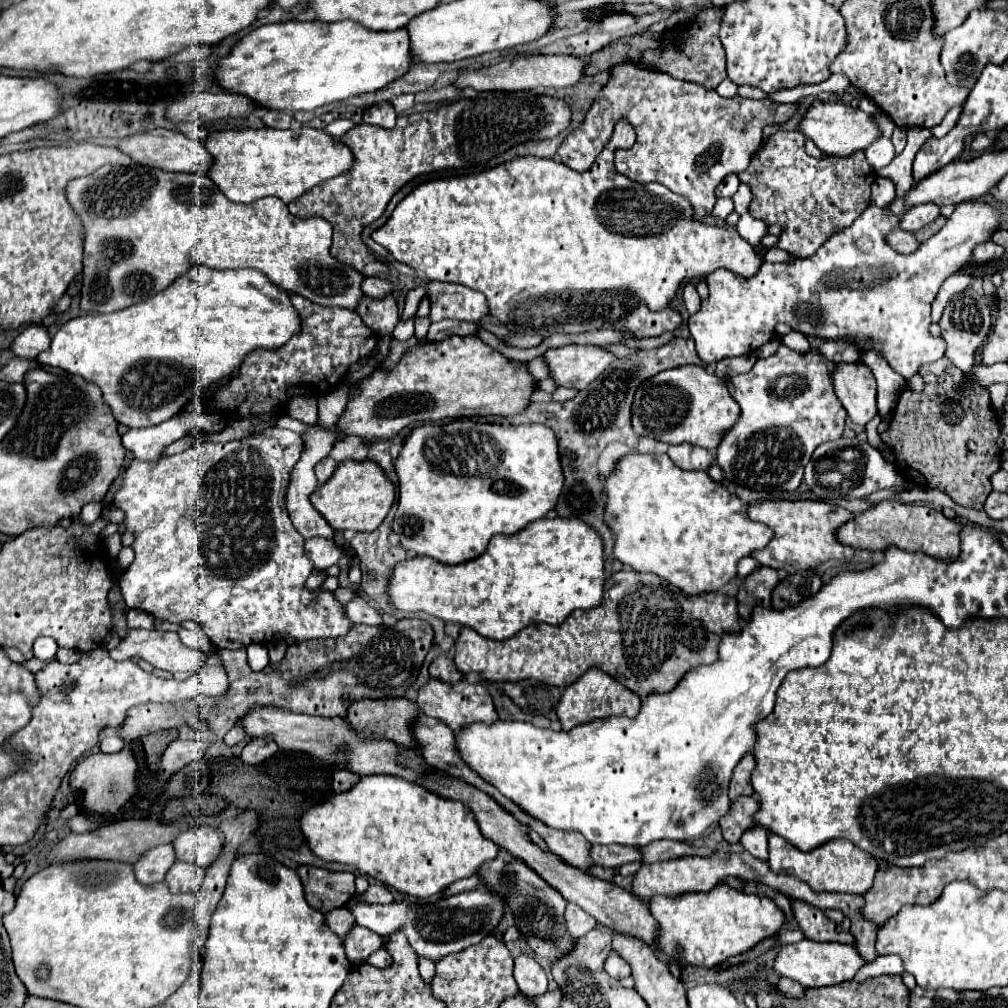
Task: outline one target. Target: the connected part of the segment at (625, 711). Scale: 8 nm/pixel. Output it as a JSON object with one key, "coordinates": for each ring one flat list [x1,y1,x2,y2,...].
{"coordinates":[[590,668,582,678,578,678,576,682,572,682,570,686,566,686,558,706,556,706,556,714,558,720,562,722,562,730,572,730,578,724,586,724,598,718,608,718,608,716,628,716,634,718,640,712,640,698,638,694,634,694,632,690,626,690,626,686,622,686,618,680,610,678,610,674,598,670,598,668]]}

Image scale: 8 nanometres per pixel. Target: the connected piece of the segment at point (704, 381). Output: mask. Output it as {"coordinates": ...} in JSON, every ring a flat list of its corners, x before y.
{"coordinates":[[682,366,664,370,638,384,632,402,632,428,638,436,648,436,658,442,688,442,692,446,714,450,722,432,738,420,738,414,738,404,722,378,706,374,702,366]]}

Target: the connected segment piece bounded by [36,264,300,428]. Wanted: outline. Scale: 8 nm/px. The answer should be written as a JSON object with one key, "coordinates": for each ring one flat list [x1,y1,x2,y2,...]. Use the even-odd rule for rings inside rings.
{"coordinates":[[198,264,150,300,110,314,86,314,72,318,56,332,50,348,36,360,42,366,60,368,96,384,102,390,104,402,110,406,114,418,130,428,140,428,154,426,176,416,190,400,204,396,210,384,228,378,248,352,256,348,278,348,298,330,300,318,288,294,280,292,262,272,212,270]]}

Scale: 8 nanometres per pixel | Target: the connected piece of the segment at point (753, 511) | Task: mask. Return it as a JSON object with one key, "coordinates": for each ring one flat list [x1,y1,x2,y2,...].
{"coordinates":[[764,500,748,504,748,516,756,522,764,522,768,528,774,530,774,538,766,544,766,548,752,554,752,558,758,560,762,566,794,574,804,568,816,568,830,558,850,560,854,554,850,546,840,544,834,536,836,528,854,518,854,514,846,508,832,506,820,500]]}

